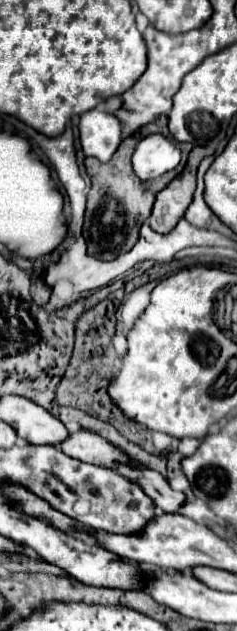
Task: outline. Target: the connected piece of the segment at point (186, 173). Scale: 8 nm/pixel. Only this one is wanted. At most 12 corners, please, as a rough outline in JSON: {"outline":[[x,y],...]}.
{"outline":[[193,147],[181,175],[157,193],[149,225],[169,233],[185,215],[195,173],[213,147]]}

